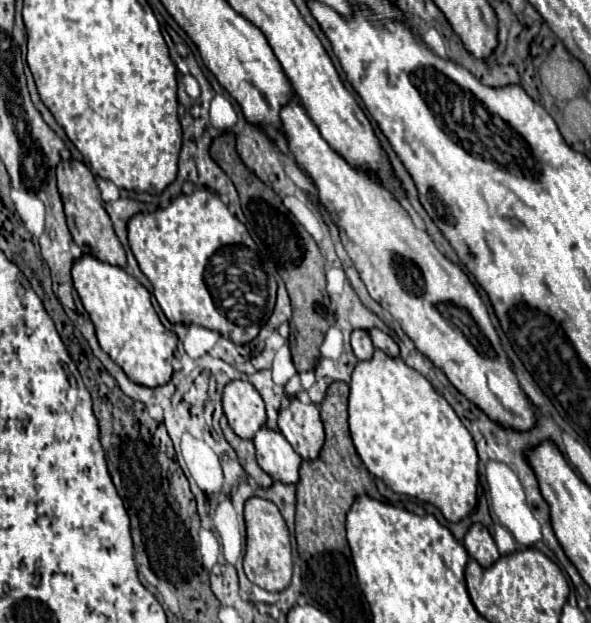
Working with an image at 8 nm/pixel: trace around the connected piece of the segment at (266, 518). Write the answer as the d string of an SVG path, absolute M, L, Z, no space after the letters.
M250 498L244 506L244 518L248 528L244 572L248 580L268 592L286 590L292 578L292 548L290 548L290 534L280 510L268 500Z

